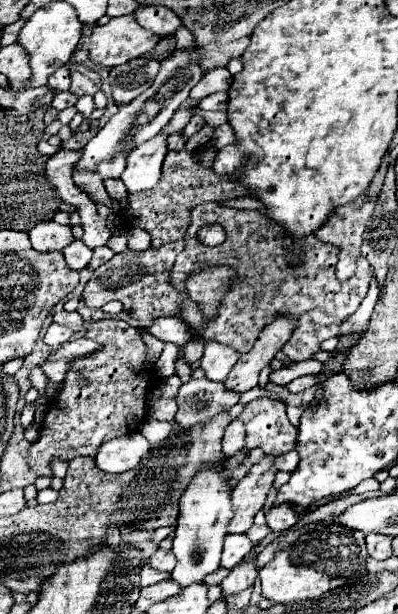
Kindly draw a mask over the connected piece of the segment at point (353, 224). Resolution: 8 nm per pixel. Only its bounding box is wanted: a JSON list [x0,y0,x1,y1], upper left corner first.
[316,197,374,281]

